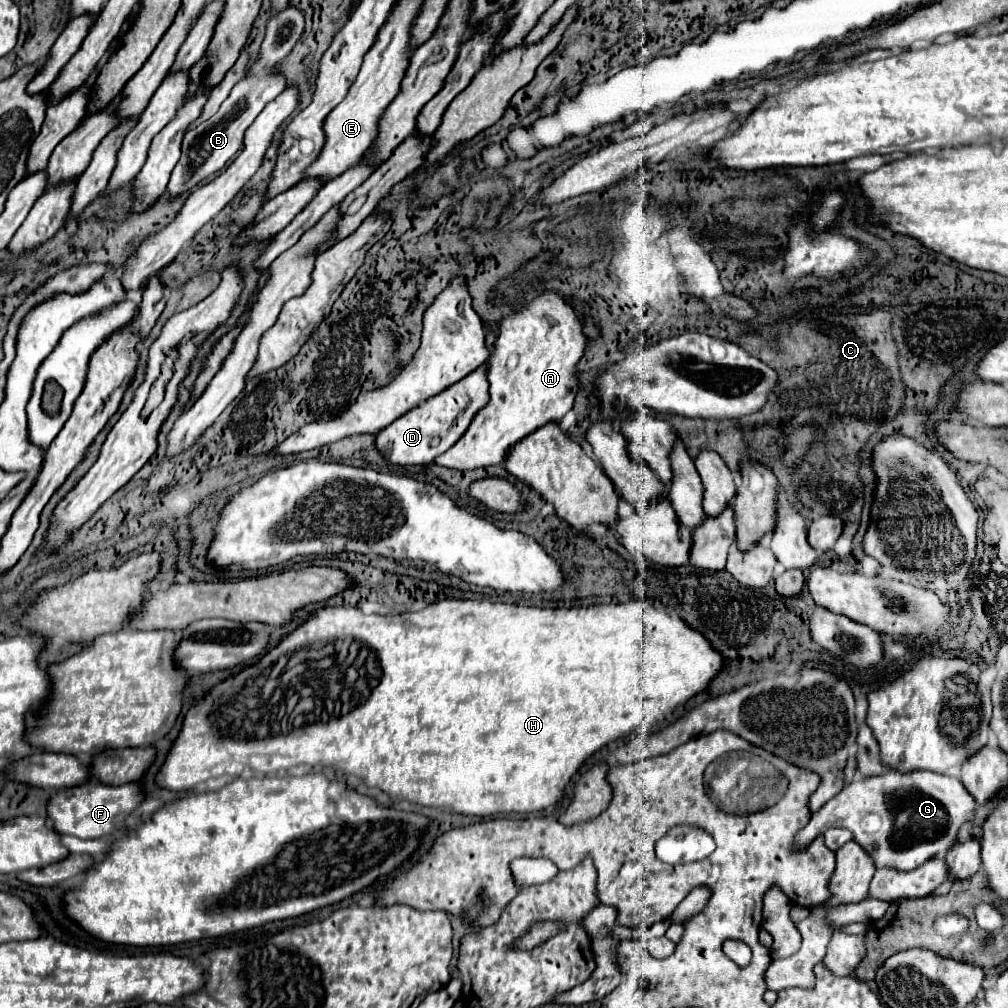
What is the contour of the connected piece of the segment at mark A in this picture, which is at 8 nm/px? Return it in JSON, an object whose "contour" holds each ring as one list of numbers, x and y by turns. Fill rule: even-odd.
{"contour":[[537,294,533,302,527,302,517,314,507,314,499,322,499,338,495,342,495,350,489,358,489,404,477,412,469,430,457,440,453,448,435,458,435,464,457,468,457,470,473,470,485,468,493,464,503,464,509,448,519,442,523,436,541,428,547,422,559,422,567,410,573,408,573,402,579,394,579,370,577,364,583,358,585,336,581,334,581,326,573,310,563,302,561,294]]}

